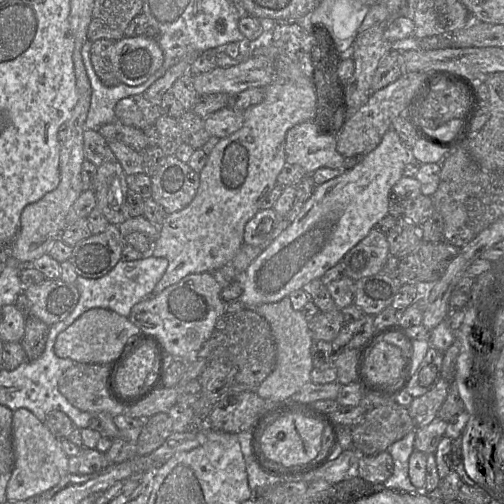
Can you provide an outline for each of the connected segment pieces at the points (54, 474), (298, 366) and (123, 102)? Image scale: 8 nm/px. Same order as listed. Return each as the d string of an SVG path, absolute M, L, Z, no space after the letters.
M26 408L13 412L13 451L14 467L6 487L6 498L9 501L39 496L52 489L69 474L69 457L62 448L61 440Z
M289 296L278 302L258 305L255 307L255 311L268 322L276 345L275 367L258 386L256 393L265 401L271 401L272 403L283 401L311 381L313 338L308 319L301 311L292 308Z
M142 94L119 100L114 111L115 121L141 130L153 126L162 115L161 106L148 101Z

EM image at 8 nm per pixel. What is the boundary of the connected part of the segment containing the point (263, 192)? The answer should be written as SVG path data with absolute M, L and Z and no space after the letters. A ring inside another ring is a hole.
M278 51L275 58L275 80L265 86L261 103L244 111L241 129L219 140L207 155L207 162L199 173L200 184L194 199L185 208L168 214L159 227L159 237L153 243L151 255L168 260L168 267L152 291L157 295L178 283L189 274L215 272L229 263L244 243L246 223L260 210L260 205L277 183L277 176L286 164L285 143L287 131L297 124L314 121L317 98L313 83L313 64L297 63Z

